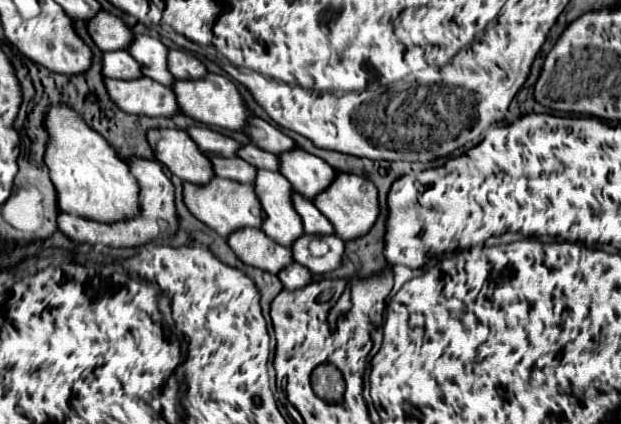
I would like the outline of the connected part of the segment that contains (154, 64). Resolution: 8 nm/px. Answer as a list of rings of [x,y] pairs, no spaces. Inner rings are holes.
[[[137,34],[137,44],[133,44],[129,54],[133,54],[133,58],[145,68],[145,76],[165,86],[175,84],[177,78],[169,72],[169,64],[167,64],[169,48],[159,38]]]

